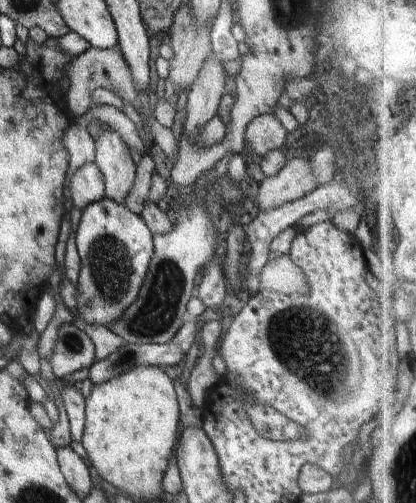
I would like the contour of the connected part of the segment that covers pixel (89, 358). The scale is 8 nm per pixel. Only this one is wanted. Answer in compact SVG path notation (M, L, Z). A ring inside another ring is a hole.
M70 322L57 328L57 341L47 369L54 379L59 379L95 363L95 347L86 332Z

